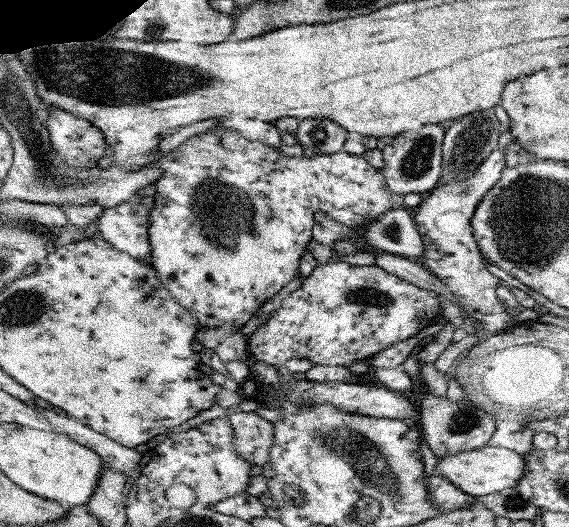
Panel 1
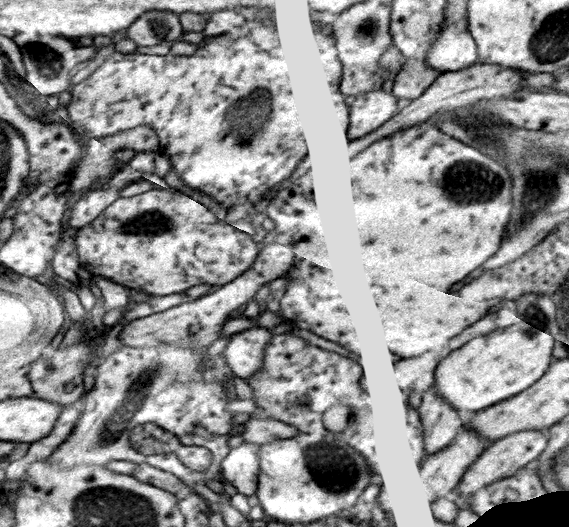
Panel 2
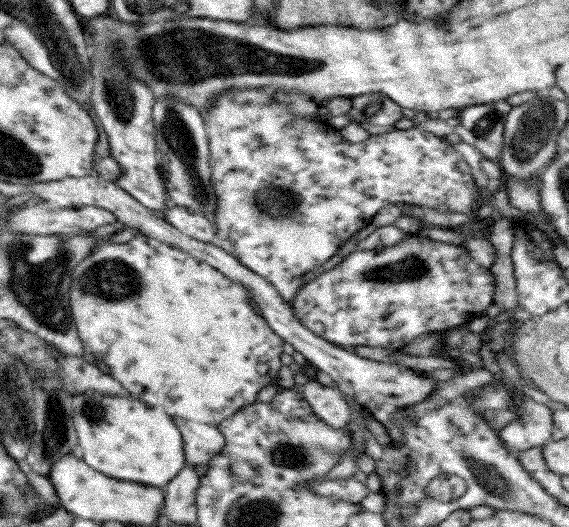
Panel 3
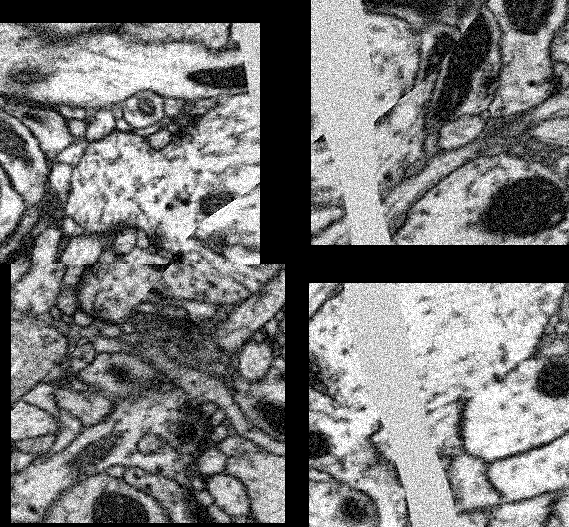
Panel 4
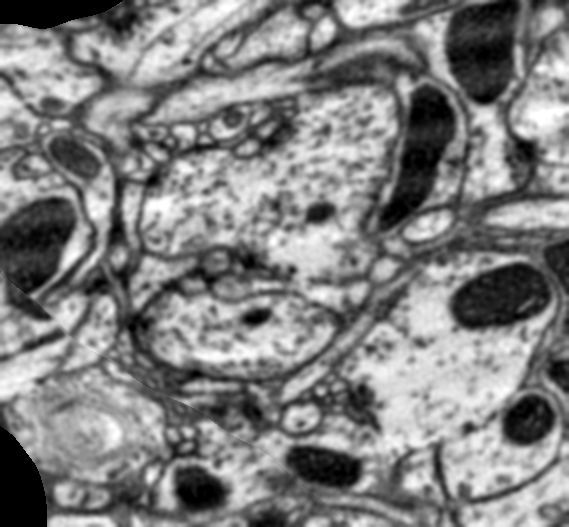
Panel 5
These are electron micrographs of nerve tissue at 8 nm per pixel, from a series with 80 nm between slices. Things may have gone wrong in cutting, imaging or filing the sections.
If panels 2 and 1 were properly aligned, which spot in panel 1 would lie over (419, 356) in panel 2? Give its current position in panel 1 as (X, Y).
(125, 447)

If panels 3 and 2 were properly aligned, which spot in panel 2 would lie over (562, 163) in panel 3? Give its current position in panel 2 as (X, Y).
(6, 124)

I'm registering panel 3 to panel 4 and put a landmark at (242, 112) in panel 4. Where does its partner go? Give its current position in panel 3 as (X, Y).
(258, 103)

